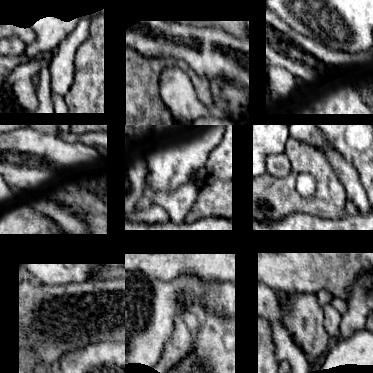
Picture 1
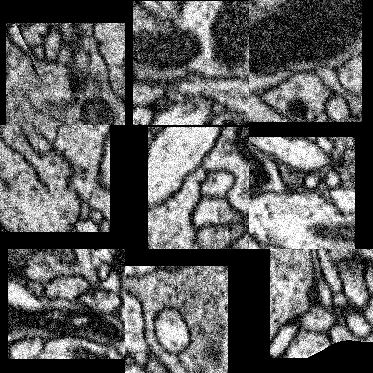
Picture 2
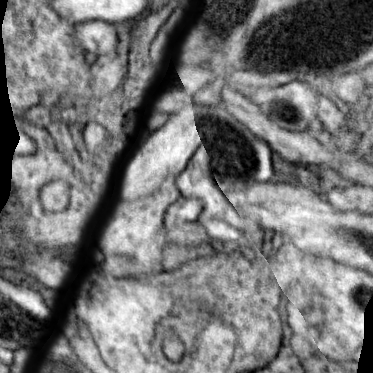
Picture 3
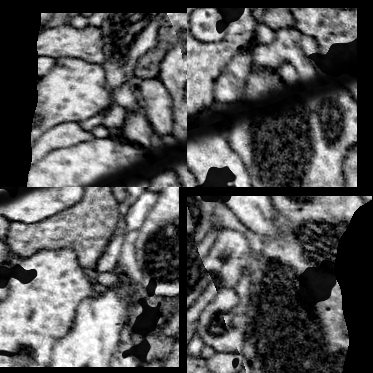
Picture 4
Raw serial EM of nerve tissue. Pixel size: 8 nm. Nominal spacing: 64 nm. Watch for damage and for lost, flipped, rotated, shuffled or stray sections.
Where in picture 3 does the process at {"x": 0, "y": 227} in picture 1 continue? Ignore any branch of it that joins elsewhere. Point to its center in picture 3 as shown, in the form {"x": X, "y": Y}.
{"x": 290, "y": 106}

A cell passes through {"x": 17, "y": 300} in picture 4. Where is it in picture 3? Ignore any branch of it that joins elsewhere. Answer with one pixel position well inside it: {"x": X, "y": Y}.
{"x": 358, "y": 307}

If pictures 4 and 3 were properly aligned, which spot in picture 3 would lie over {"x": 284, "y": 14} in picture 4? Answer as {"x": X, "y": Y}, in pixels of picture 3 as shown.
{"x": 28, "y": 121}

